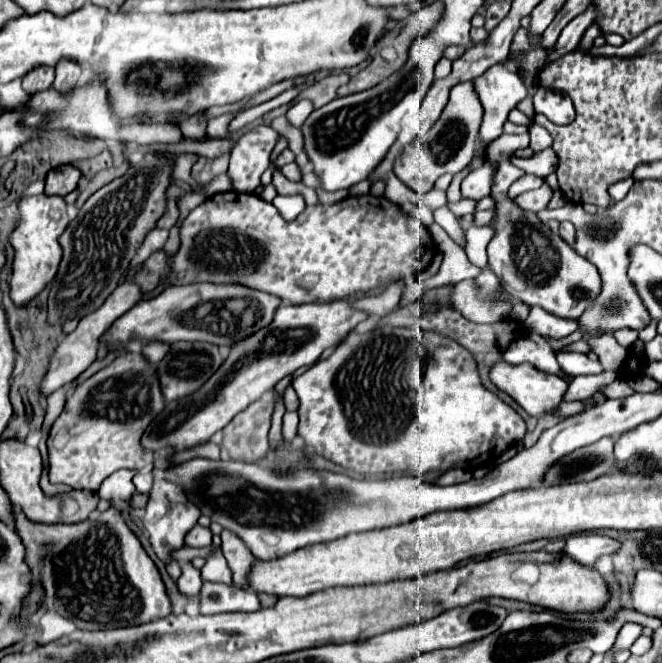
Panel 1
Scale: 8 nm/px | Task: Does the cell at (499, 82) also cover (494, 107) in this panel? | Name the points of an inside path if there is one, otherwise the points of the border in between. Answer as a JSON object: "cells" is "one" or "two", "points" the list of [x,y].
{"cells":"one","points":[[493,102]]}

